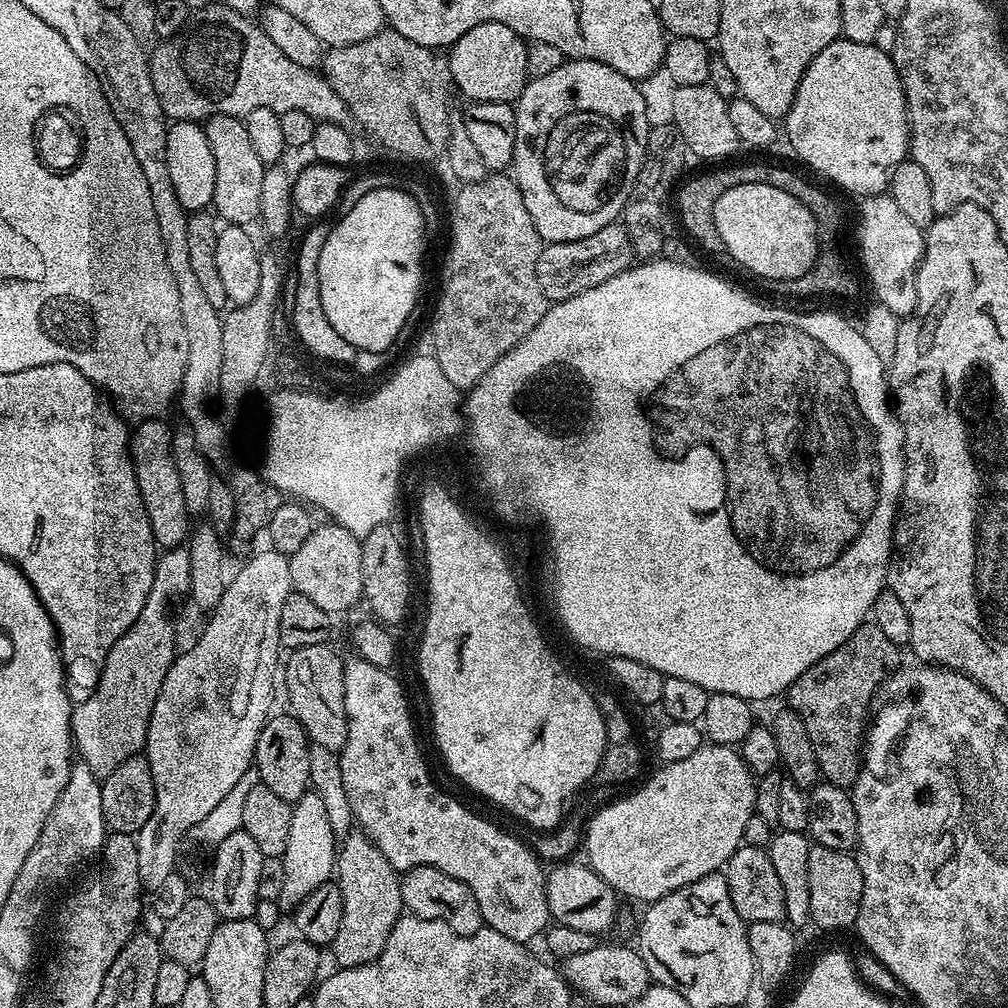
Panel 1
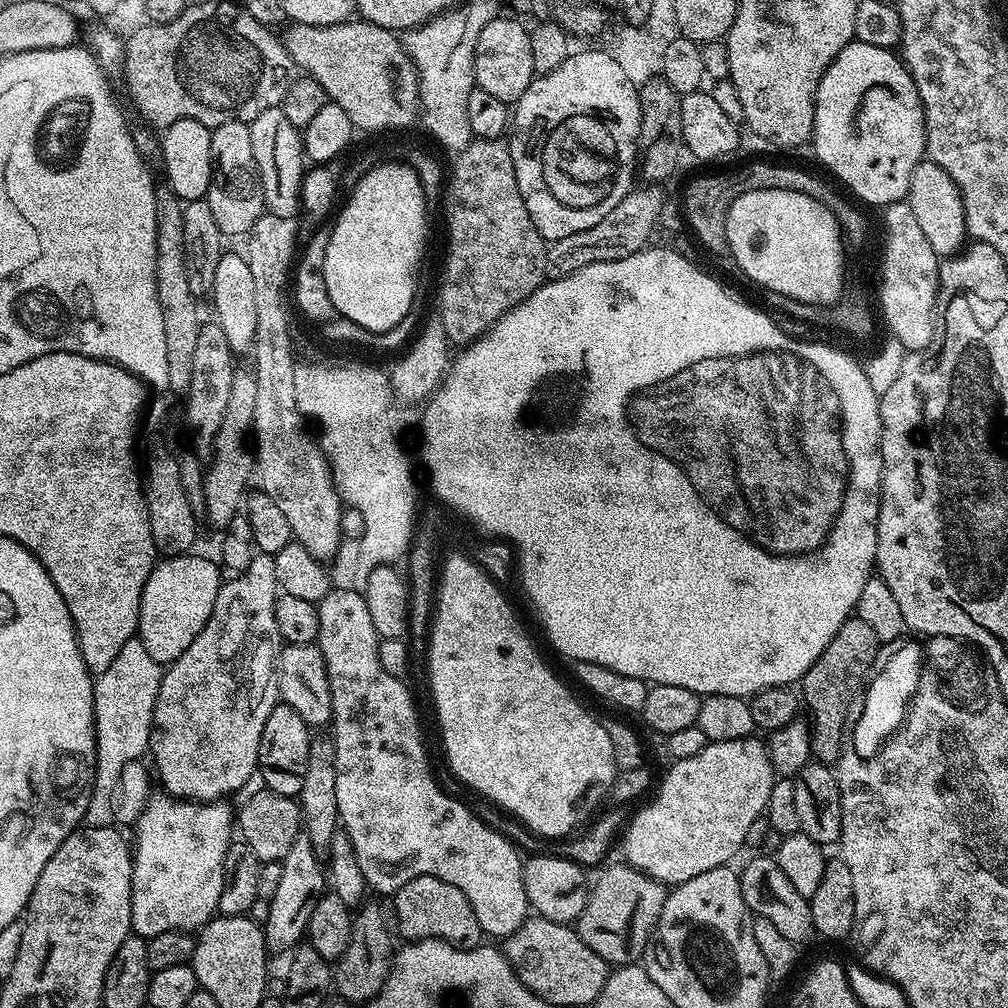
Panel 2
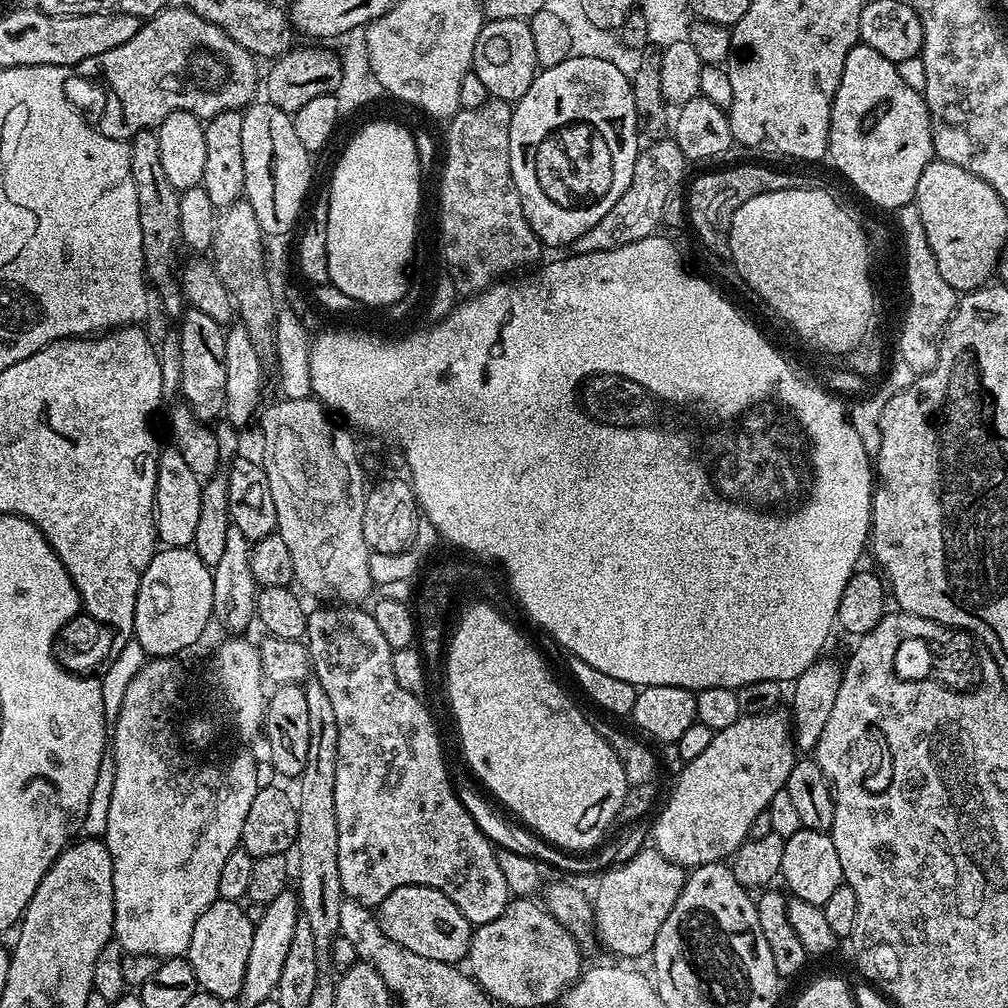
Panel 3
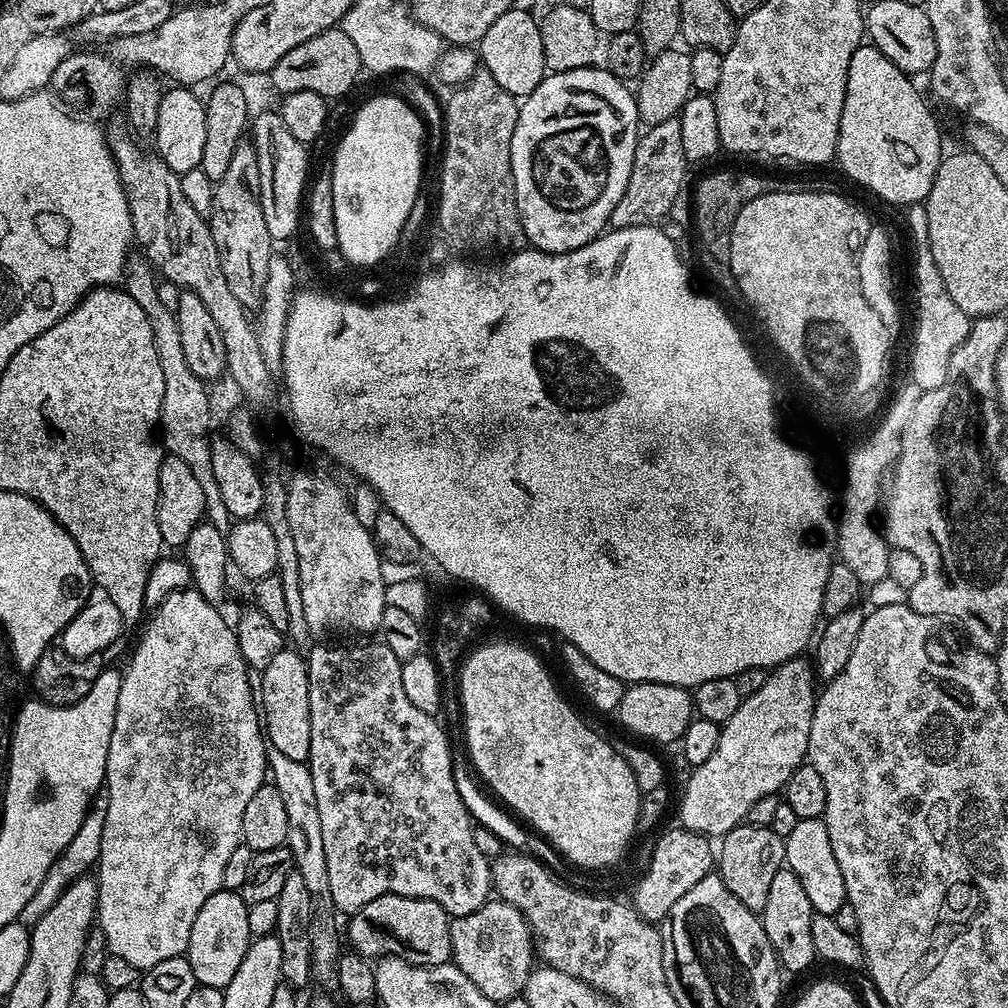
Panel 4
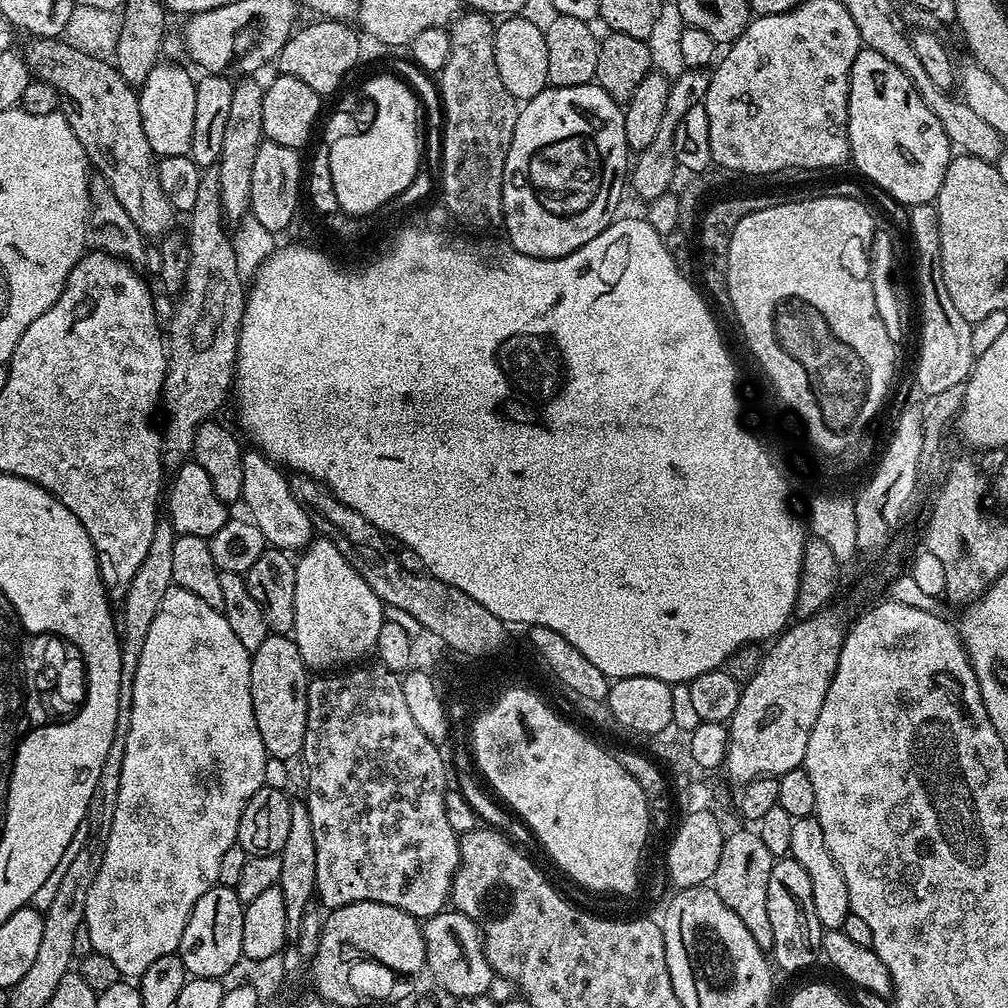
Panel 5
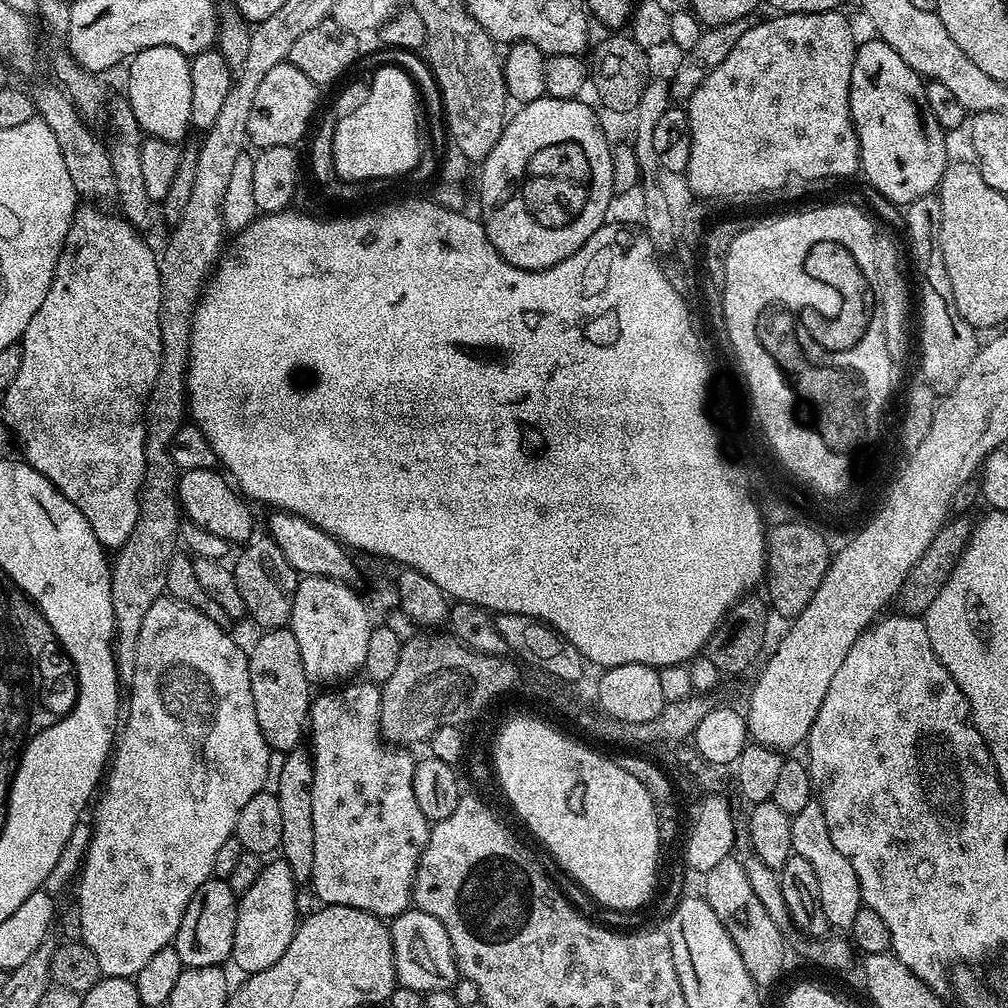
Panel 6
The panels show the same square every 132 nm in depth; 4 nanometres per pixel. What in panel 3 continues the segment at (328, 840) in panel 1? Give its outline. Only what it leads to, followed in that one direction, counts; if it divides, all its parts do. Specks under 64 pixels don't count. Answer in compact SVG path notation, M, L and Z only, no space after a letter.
M285 890L274 898L274 902L264 905L262 922L255 924L252 929L250 958L246 958L246 974L239 995L241 1001L260 1004L263 1000L271 1001L275 997L278 978L282 978L282 966L286 963L290 942L294 942L294 930L301 919L300 901L295 891Z

